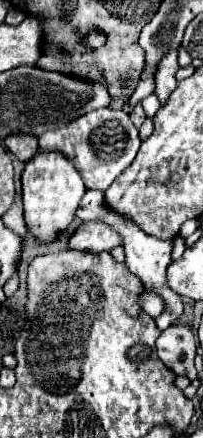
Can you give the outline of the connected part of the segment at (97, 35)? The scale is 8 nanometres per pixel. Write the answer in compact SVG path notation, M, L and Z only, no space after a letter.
M90 30L82 40L80 40L80 44L84 46L84 48L100 48L100 46L104 46L106 44L106 40L108 40L108 36L104 34L104 32L98 32L98 30Z

